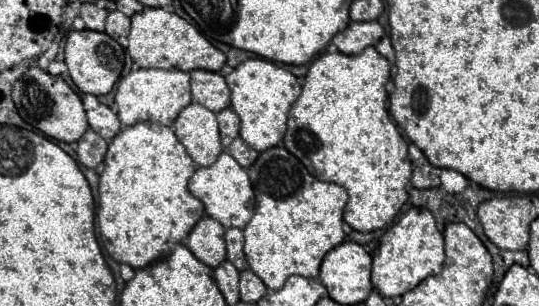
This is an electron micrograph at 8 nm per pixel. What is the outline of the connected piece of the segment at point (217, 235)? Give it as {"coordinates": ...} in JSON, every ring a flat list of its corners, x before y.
{"coordinates":[[201,217,189,235,189,249,207,267,217,267,226,259,225,228,209,217]]}

